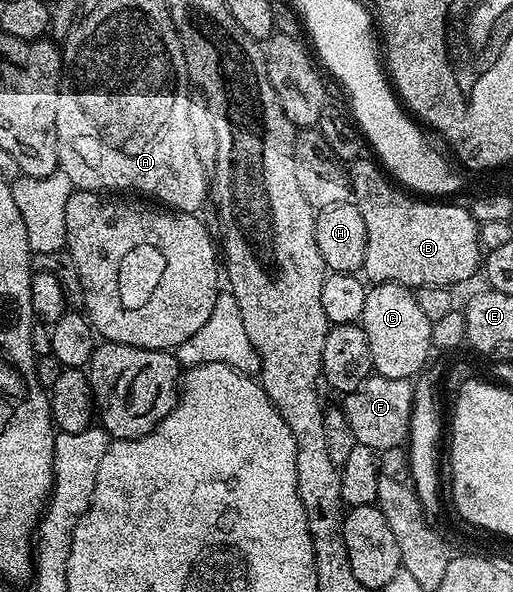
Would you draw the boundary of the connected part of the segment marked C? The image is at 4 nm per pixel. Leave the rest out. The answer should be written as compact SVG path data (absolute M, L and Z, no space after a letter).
M377 283L368 290L365 297L365 309L361 325L365 329L365 337L369 337L369 353L371 365L376 375L414 380L428 366L427 358L433 354L431 346L431 322L425 317L421 305L417 305L415 291L410 287L402 287L400 283Z

